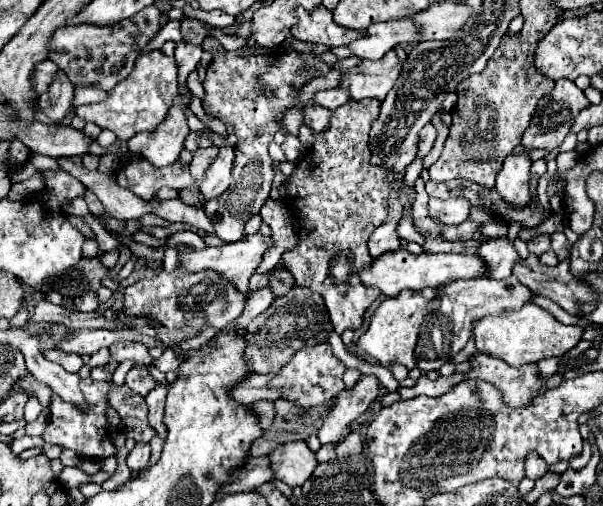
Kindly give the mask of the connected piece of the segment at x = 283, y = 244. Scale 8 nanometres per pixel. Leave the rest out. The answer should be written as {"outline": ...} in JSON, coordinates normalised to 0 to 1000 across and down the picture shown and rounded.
{"outline":[[[443,393],[443,401],[433,409],[433,429],[449,449],[453,457],[449,468],[456,476],[456,484],[439,500],[439,516],[426,530],[426,538],[441,540],[456,528],[456,520],[469,508],[469,500],[493,488],[496,464],[493,464],[493,445],[486,425],[473,413],[466,397]]]}

